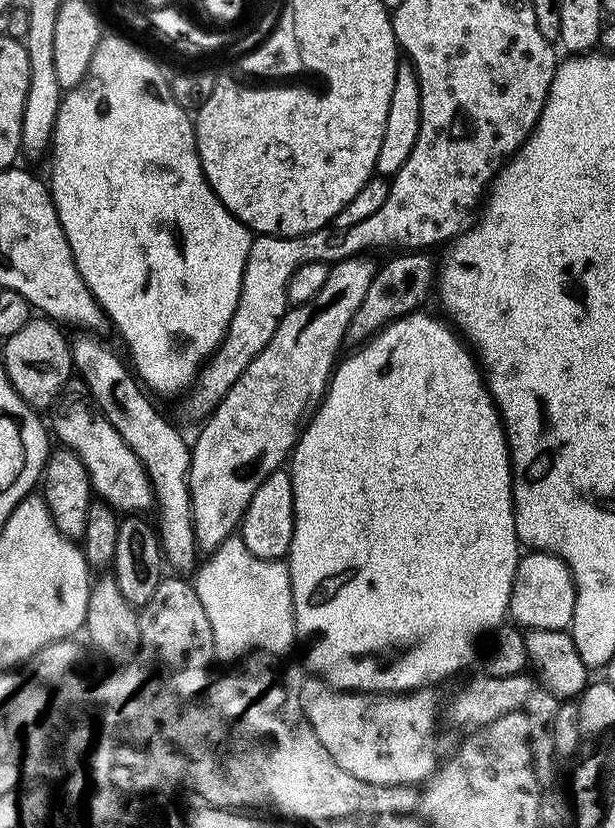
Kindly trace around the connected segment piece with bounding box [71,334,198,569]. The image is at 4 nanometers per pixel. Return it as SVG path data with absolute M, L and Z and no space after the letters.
M80 334L77 340L71 341L72 363L79 379L84 381L88 393L92 395L92 401L100 409L100 413L122 434L126 446L138 454L138 462L146 470L146 474L152 483L152 495L154 497L154 512L160 515L160 547L164 549L164 558L169 565L176 568L191 569L197 563L198 549L196 547L196 535L194 534L194 522L192 521L192 503L190 502L190 490L188 489L188 471L192 461L192 449L189 441L184 441L184 436L151 404L149 393L145 391L139 380L130 371L129 365L123 359L119 360L106 345L92 334Z

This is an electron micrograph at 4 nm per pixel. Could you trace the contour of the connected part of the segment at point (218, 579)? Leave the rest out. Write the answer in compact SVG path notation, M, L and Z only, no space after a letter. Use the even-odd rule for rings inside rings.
M233 534L222 542L213 552L207 553L204 565L201 563L195 569L196 580L194 587L198 598L202 602L202 610L206 610L206 618L210 618L212 631L212 651L217 661L225 660L232 664L235 660L243 661L249 654L271 654L281 658L295 644L298 644L296 635L296 619L294 618L294 598L290 586L290 574L287 563L283 559L267 560L255 557L247 549L239 535Z

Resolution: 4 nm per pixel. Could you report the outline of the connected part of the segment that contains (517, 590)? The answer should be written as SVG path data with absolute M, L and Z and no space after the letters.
M528 550L517 559L512 593L508 599L511 623L524 630L571 629L576 605L576 583L562 558L549 552Z

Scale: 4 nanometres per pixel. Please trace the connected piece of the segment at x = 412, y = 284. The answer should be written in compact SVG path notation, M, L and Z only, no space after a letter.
M404 250L393 260L388 260L385 264L381 263L377 267L374 278L370 282L370 290L366 290L366 298L362 298L362 306L358 306L358 310L354 310L354 318L350 318L350 326L344 335L344 344L350 346L363 345L365 340L372 339L381 328L392 323L394 320L400 320L402 317L409 315L421 307L420 303L427 298L428 295L433 295L434 289L438 284L438 264L437 261L432 261L427 251L424 250Z

